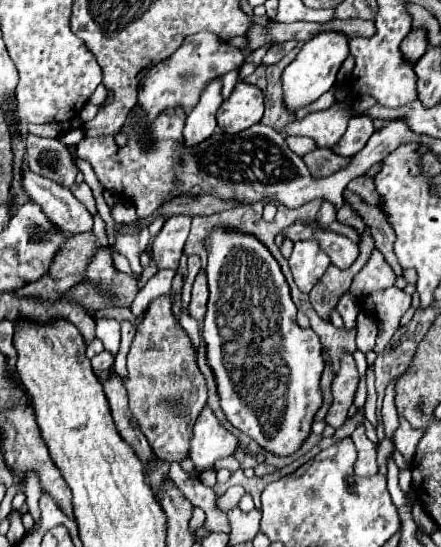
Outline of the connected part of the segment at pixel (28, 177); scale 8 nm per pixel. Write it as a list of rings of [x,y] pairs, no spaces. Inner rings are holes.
[[[24,160],[22,168],[22,188],[28,198],[38,202],[42,210],[60,226],[60,230],[72,230],[72,234],[82,234],[92,230],[92,214],[88,208],[66,188],[58,182],[34,174]]]

